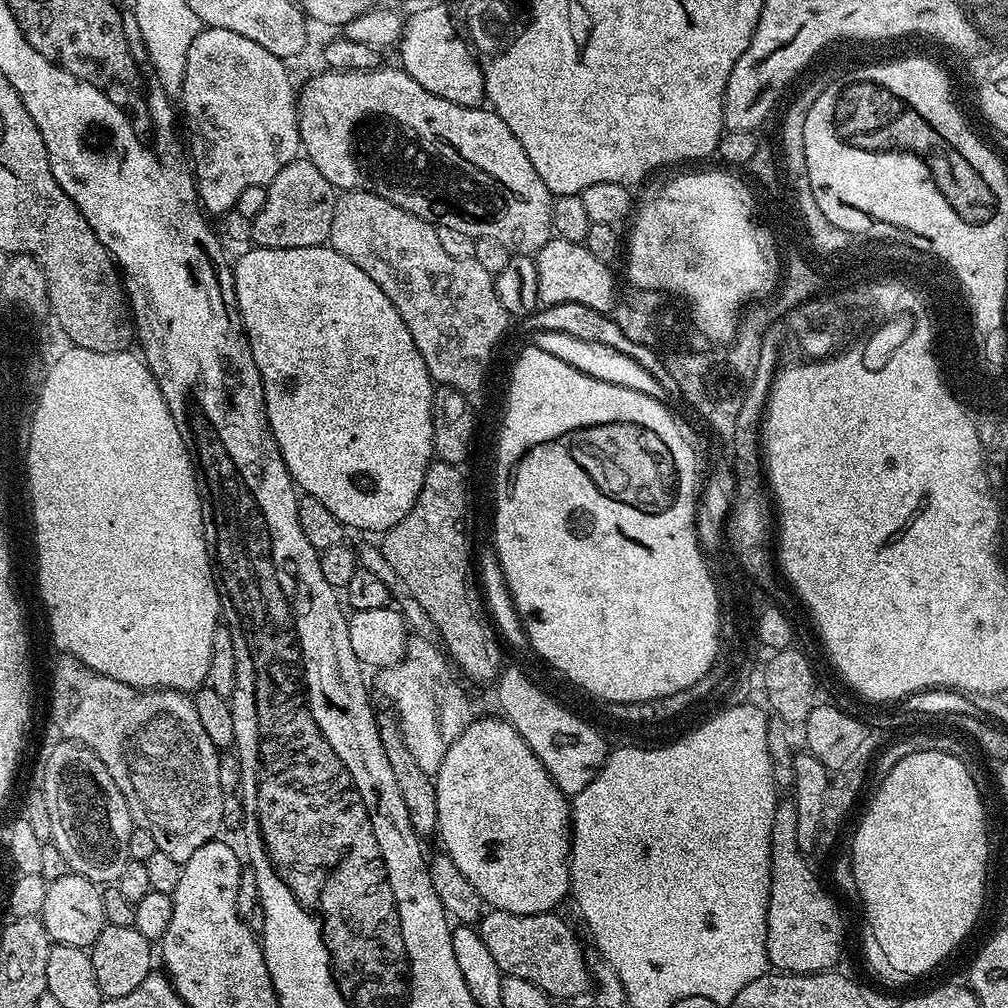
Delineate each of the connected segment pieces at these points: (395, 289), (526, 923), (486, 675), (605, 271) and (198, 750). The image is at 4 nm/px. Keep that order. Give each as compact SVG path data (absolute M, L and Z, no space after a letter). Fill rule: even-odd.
M344 192L342 198L337 199L334 226L330 226L328 238L333 250L350 258L358 270L366 270L366 274L370 274L370 278L382 286L382 294L394 302L433 381L437 385L463 392L465 388L474 388L480 382L493 340L500 335L501 328L510 323L510 317L502 302L498 302L496 282L493 273L488 273L487 266L476 260L463 260L448 252L436 231L438 228L433 221L418 218L394 206L394 202L386 202L386 198L378 194Z
M495 910L485 911L478 923L486 950L498 962L498 970L505 976L526 978L534 982L550 998L576 1000L593 991L594 972L588 968L584 948L576 932L556 912L542 914L510 914Z
M447 462L429 464L424 472L422 490L418 490L414 506L406 514L406 518L402 518L402 522L398 522L383 533L381 540L384 541L379 541L378 547L380 553L384 555L384 561L394 570L397 581L404 584L408 593L417 600L418 606L422 606L426 614L430 614L439 643L450 657L451 663L461 673L464 671L472 680L492 682L502 671L502 663L500 664L502 644L482 599L482 588L474 571L474 548L464 548L464 532L460 532L460 516L464 516L468 485L464 480L464 473L454 465Z
M553 238L535 253L534 259L538 270L538 298L541 305L578 302L582 306L590 306L590 310L605 314L615 309L618 291L616 292L616 280L612 277L613 269L598 262L598 258L594 258L594 254L590 254L590 250L583 244Z
M60 658L56 664L56 669L52 672L52 720L56 723L56 728L61 732L65 741L73 744L80 744L84 748L89 748L98 758L102 758L102 766L110 770L110 778L114 778L114 786L122 790L126 798L126 806L132 815L133 825L142 830L150 830L151 836L154 837L157 849L170 858L178 861L186 861L198 846L206 846L206 842L217 839L221 835L220 828L224 824L224 797L225 789L220 789L220 756L221 753L210 742L210 734L206 734L206 729L202 726L202 721L198 718L196 701L187 692L177 692L175 688L154 688L151 690L141 690L130 686L126 682L118 682L109 676L103 676L97 672L91 672L85 664L79 660L71 658Z

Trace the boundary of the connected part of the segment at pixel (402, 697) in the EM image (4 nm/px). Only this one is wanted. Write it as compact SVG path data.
M419 638L409 639L408 649L405 650L404 658L399 664L395 664L393 668L381 668L378 672L380 692L389 700L385 701L391 705L400 720L406 746L410 746L410 754L418 758L418 766L422 766L422 770L429 774L435 774L440 769L442 758L446 758L446 750L450 750L450 746L462 734L462 730L466 730L466 726L474 719L472 704L468 701L463 686L456 681L455 675L457 676L457 673L446 659L445 653L433 641Z

